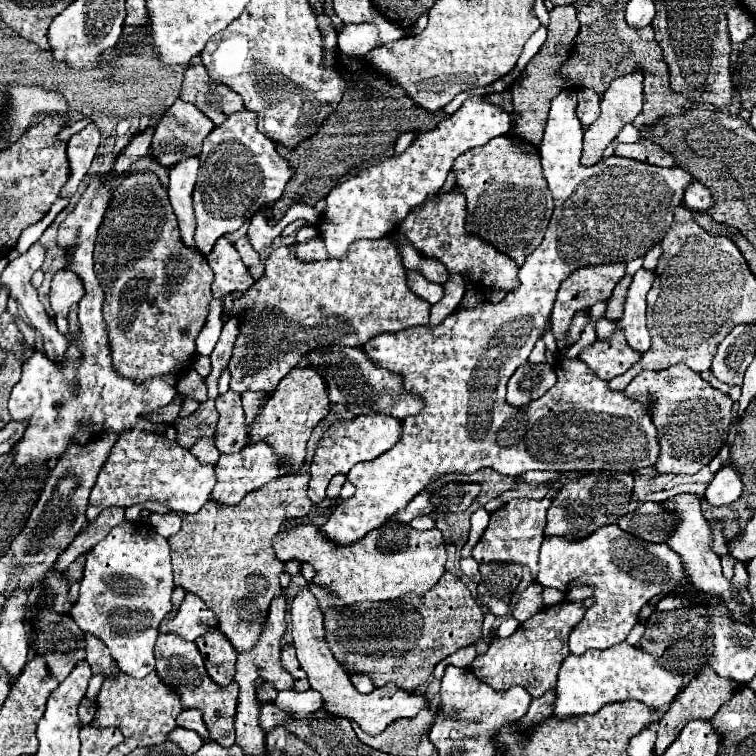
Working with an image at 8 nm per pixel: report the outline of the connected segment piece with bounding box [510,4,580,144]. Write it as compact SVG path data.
M572 4L554 6L552 12L550 12L546 42L542 44L538 54L528 62L528 66L524 68L520 78L510 86L514 112L516 112L516 132L530 144L540 144L540 140L542 140L546 116L548 116L548 110L550 110L550 100L556 94L560 94L564 88L572 86L566 80L562 80L560 76L556 76L556 72L558 72L560 64L568 58L568 52L570 52L572 42L574 42L574 38L578 34L578 28L580 28L580 24L578 24L576 10L574 10Z

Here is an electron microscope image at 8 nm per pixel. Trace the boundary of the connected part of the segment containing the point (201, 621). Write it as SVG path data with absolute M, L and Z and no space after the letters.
M188 594L174 618L166 618L160 624L160 632L176 632L184 640L196 640L202 636L208 626L216 626L214 612L194 594Z

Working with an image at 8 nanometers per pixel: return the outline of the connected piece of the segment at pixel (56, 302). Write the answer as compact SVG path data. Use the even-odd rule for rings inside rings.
M58 270L50 284L50 304L54 310L54 324L60 334L66 334L66 312L84 296L84 286L74 272Z

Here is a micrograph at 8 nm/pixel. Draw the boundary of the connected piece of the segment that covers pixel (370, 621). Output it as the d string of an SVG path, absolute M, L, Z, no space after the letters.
M444 572L444 576L430 588L430 592L422 596L404 596L402 600L388 602L360 602L352 606L344 606L342 610L326 610L326 644L336 660L348 674L364 674L372 680L376 688L386 684L396 684L406 692L416 692L430 678L434 666L454 654L456 650L470 646L482 638L482 620L484 614L476 600L472 598L468 586L454 576L452 572Z

